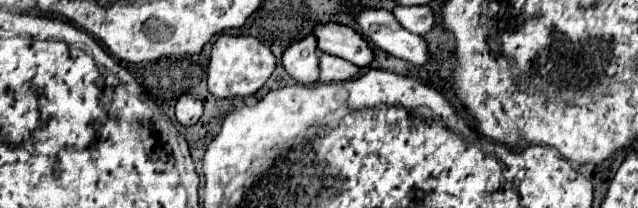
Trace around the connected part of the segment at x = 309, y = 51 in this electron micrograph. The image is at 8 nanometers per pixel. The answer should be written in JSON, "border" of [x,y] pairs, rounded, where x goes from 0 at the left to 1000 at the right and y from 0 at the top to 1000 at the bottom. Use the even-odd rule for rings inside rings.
{"border":[[[492,168],[458,207],[442,274],[445,332],[473,409],[489,409],[498,389],[502,322],[498,322],[498,226]]]}

